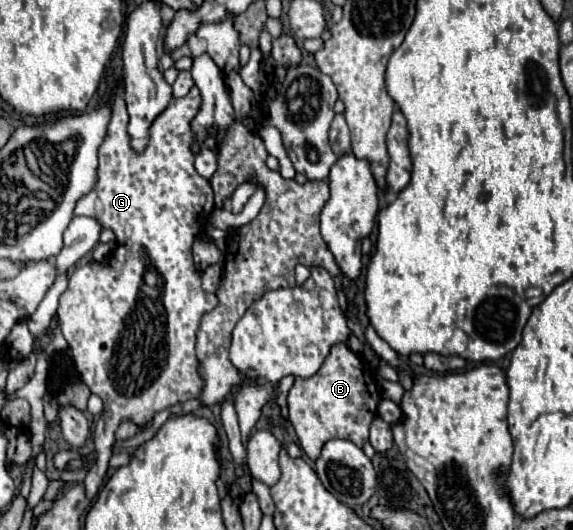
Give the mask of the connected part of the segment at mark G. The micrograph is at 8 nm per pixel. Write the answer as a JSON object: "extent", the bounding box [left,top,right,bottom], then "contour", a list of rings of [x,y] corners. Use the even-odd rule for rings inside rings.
{"extent":[57,87,217,499],"contour":[[[193,87],[185,97],[171,99],[169,107],[151,125],[149,145],[143,153],[135,155],[127,139],[127,109],[123,107],[123,95],[111,97],[111,121],[103,145],[99,147],[99,167],[95,187],[77,201],[73,215],[95,217],[105,229],[117,235],[117,249],[107,263],[85,263],[69,275],[67,291],[59,299],[57,315],[61,319],[63,337],[69,343],[69,355],[73,359],[77,375],[99,395],[105,403],[103,415],[95,425],[93,439],[97,451],[97,463],[85,477],[87,499],[93,499],[103,485],[109,469],[109,459],[117,447],[115,431],[123,421],[131,421],[137,427],[145,427],[155,413],[187,399],[195,399],[203,387],[197,375],[195,359],[195,333],[201,317],[217,307],[217,295],[207,293],[201,287],[201,271],[197,271],[191,245],[199,235],[207,215],[211,213],[213,191],[193,167],[191,155],[191,119],[199,111],[201,95]]]}

